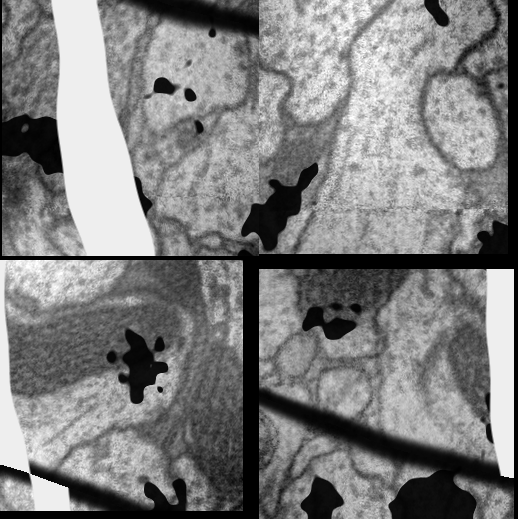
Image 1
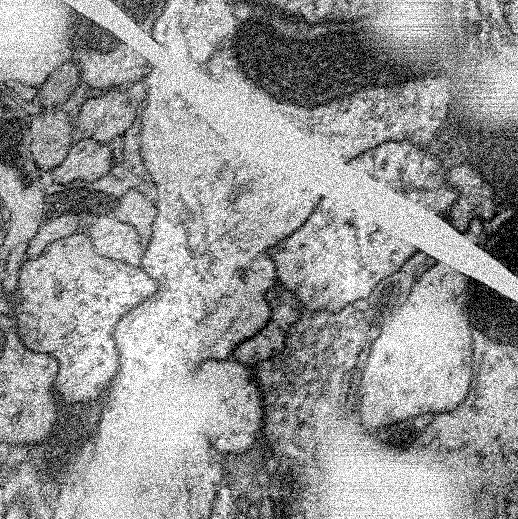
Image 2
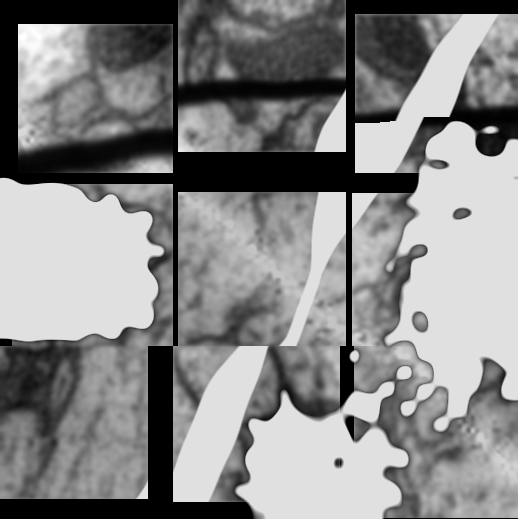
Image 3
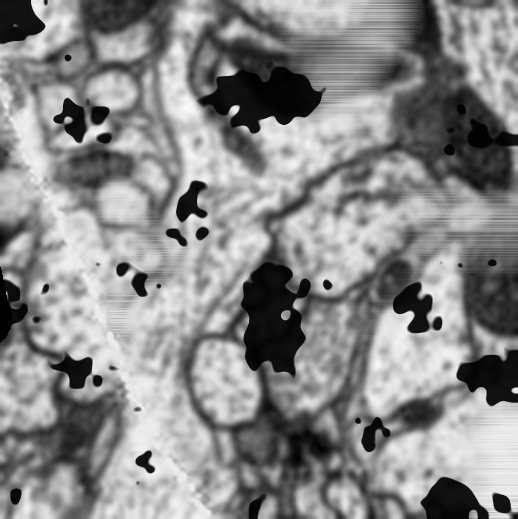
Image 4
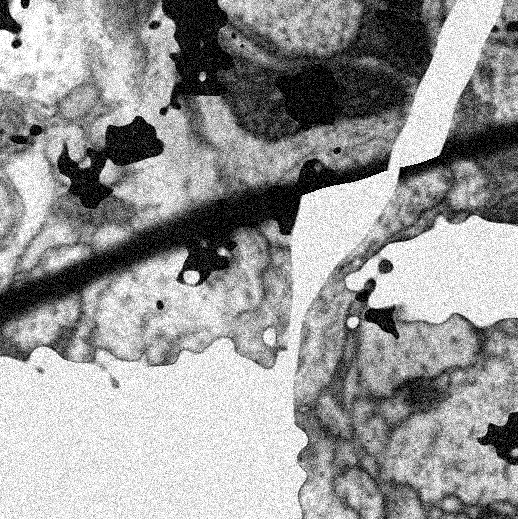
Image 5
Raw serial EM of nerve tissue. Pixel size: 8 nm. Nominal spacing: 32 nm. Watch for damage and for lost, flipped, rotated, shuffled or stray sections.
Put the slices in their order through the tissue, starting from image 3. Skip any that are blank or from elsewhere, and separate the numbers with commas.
3, 4, 5, 1, 2

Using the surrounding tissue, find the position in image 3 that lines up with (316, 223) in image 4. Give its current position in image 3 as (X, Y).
(299, 202)

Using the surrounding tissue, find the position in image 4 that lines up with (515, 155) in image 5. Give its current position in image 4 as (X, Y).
(512, 180)

